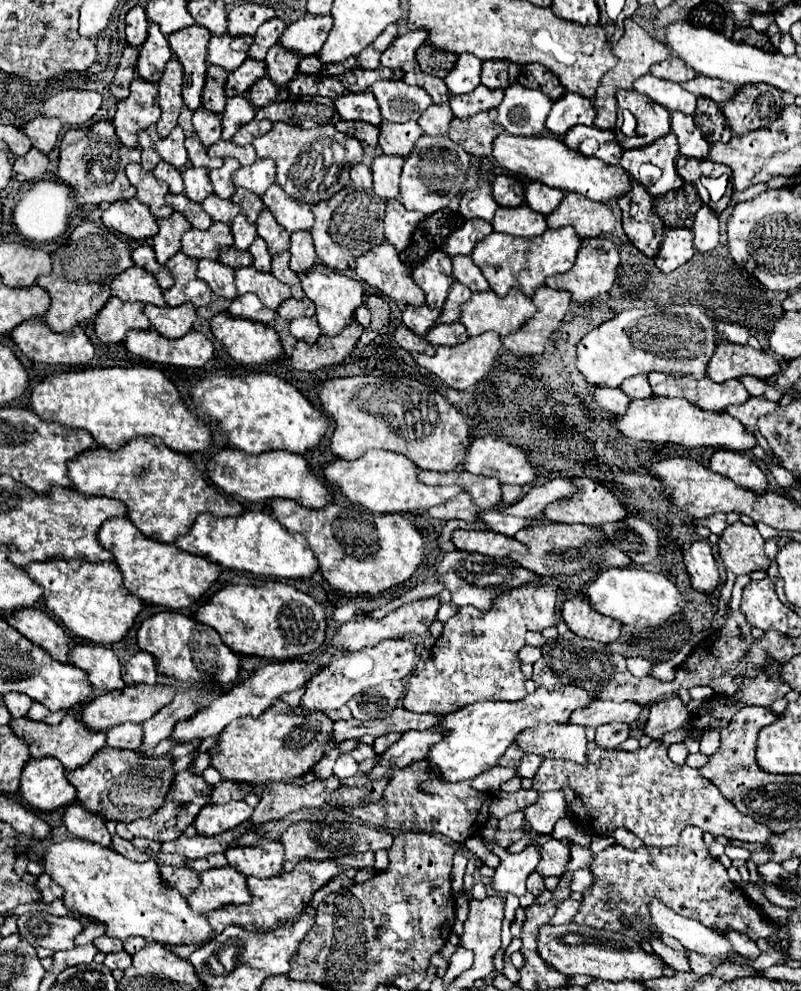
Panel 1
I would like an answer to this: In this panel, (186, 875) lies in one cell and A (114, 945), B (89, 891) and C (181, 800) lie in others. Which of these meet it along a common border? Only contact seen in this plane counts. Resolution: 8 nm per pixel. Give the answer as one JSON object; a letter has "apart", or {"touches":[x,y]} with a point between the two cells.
{"A":"apart","B":{"touches":[167,886]},"C":"apart"}

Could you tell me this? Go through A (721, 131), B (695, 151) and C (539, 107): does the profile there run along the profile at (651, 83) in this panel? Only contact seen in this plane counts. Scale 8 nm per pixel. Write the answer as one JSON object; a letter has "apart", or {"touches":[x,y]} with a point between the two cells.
{"A":{"touches":[695,106]},"B":{"touches":[681,112]},"C":"apart"}

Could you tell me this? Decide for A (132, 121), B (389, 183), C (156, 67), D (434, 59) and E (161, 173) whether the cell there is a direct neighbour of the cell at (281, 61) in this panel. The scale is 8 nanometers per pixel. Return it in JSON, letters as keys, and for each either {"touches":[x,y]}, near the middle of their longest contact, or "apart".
{"A":"apart","B":"apart","C":"apart","D":"apart","E":"apart"}

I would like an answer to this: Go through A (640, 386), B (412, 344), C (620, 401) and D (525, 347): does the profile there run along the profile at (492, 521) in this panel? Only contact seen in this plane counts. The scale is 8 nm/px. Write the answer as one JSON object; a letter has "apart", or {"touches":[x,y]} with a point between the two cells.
{"A":"apart","B":"apart","C":"apart","D":"apart"}

